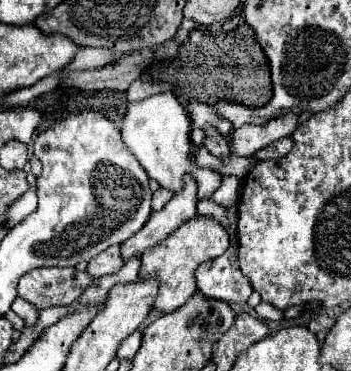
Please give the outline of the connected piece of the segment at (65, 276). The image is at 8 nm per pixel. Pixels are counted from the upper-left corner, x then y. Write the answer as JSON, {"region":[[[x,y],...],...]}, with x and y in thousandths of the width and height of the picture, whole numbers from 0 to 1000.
{"region":[[[117,720],[60,747],[48,790],[105,833],[128,833],[145,822],[208,817],[265,763],[271,747],[254,747],[248,730],[214,720]]]}

